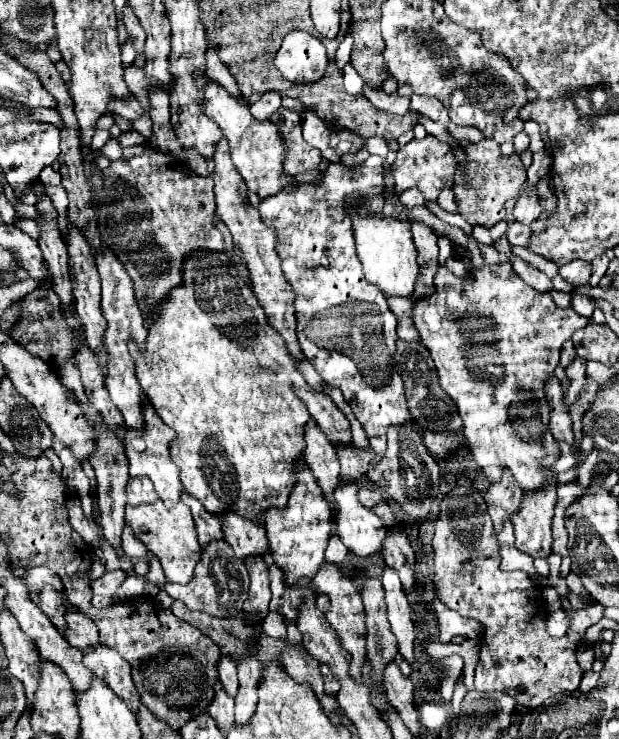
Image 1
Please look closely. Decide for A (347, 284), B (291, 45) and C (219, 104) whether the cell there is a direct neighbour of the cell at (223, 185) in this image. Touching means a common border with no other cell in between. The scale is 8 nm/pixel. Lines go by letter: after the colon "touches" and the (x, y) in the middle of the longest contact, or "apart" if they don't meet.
A: touches (285, 278)
B: apart
C: touches (239, 174)

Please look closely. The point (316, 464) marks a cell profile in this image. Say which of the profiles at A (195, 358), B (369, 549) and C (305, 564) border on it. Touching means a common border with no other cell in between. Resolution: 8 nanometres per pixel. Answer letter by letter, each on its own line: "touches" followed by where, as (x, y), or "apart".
A: touches (305, 439)
B: touches (334, 499)
C: touches (318, 486)

